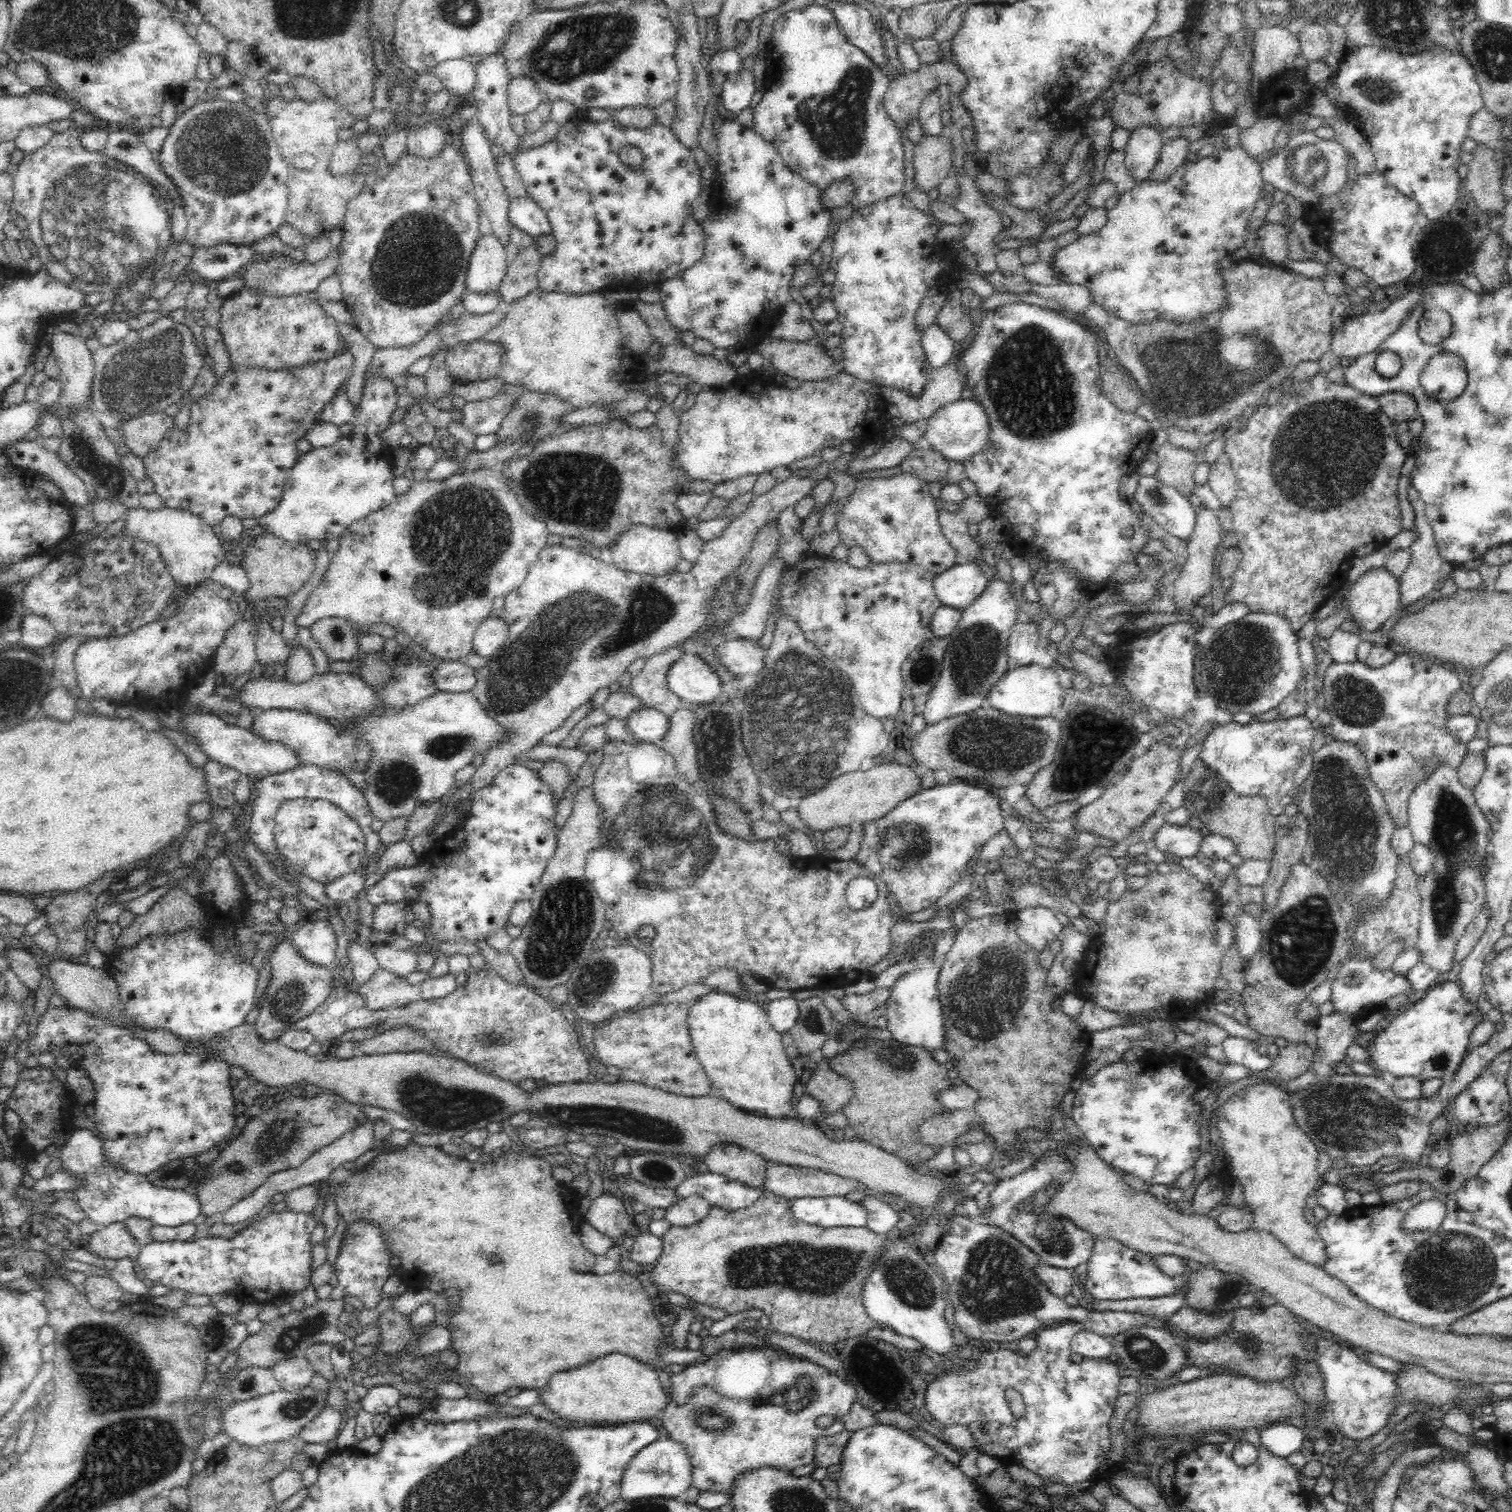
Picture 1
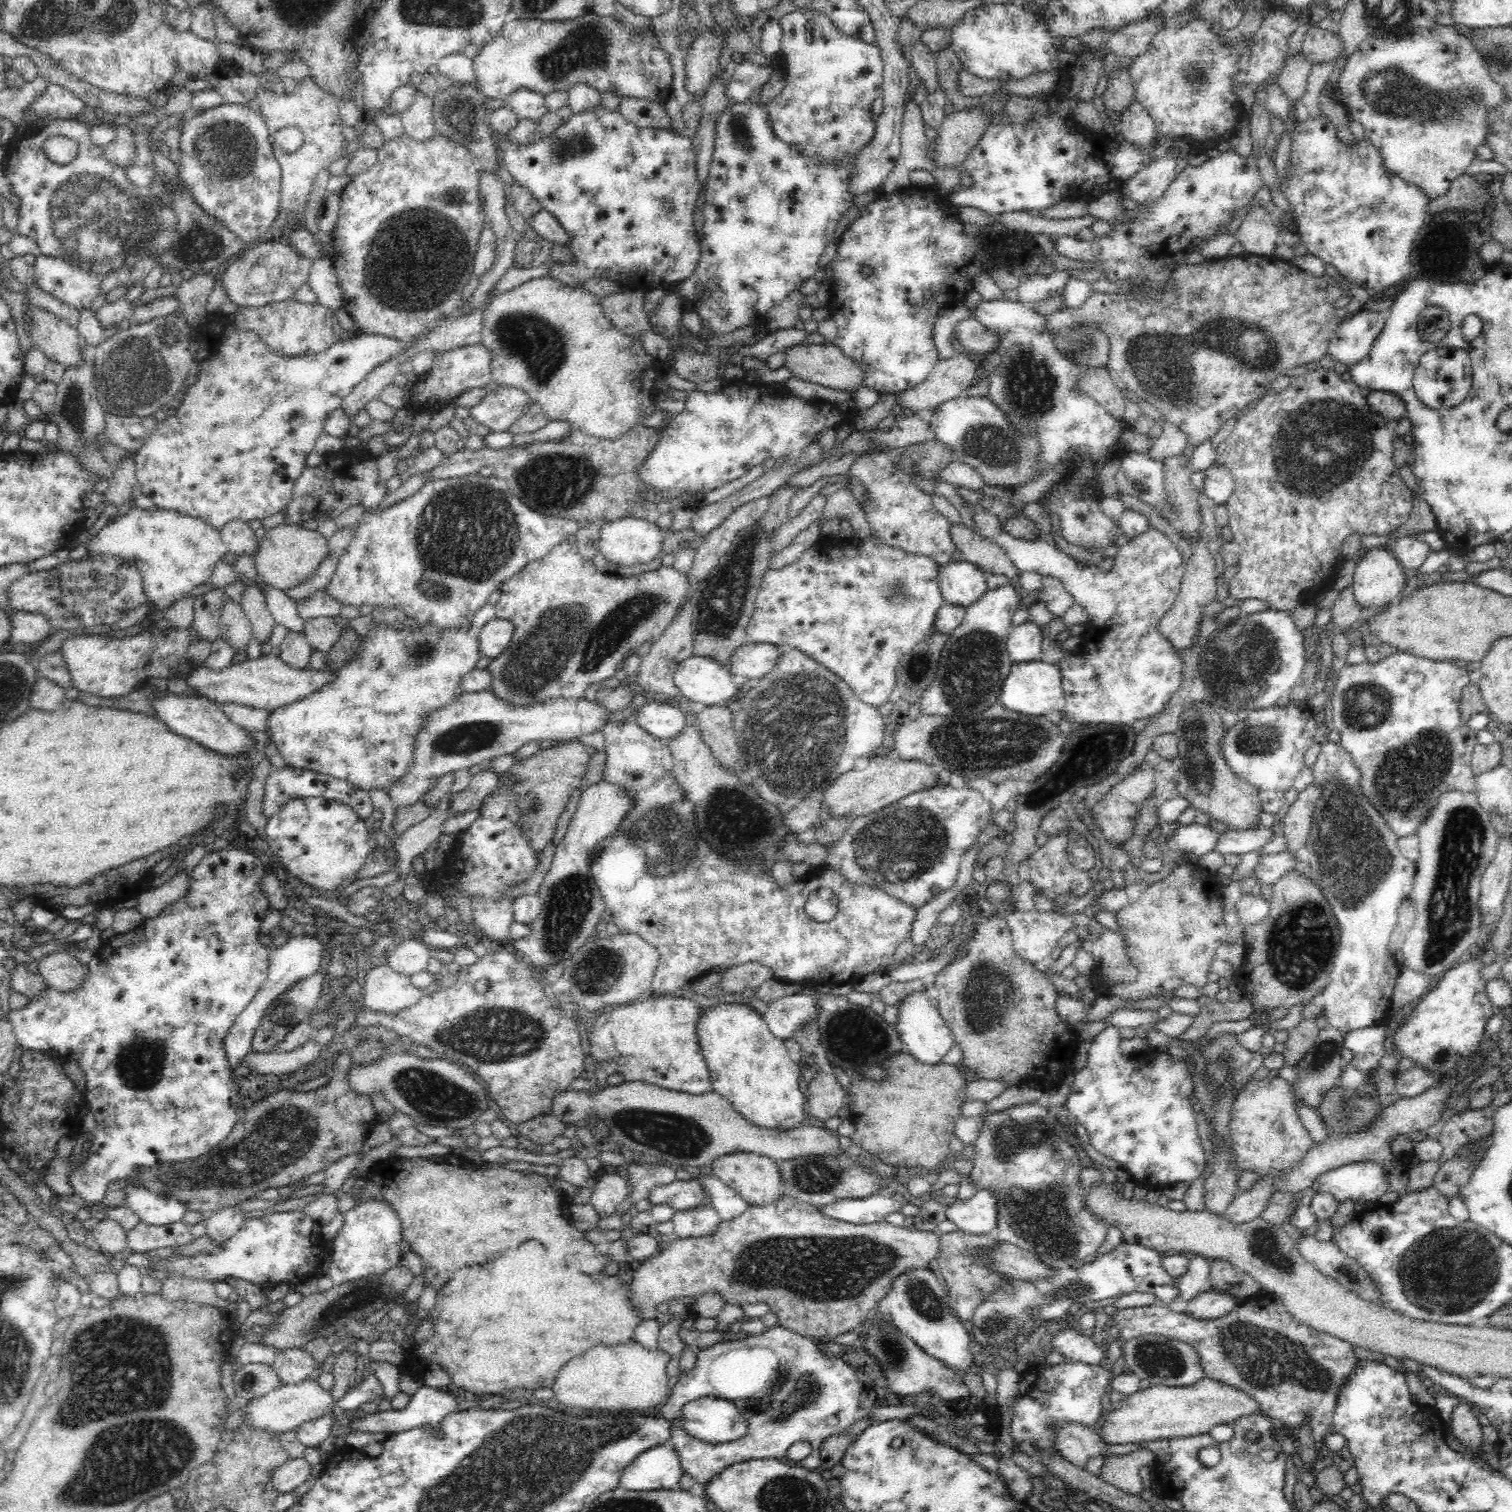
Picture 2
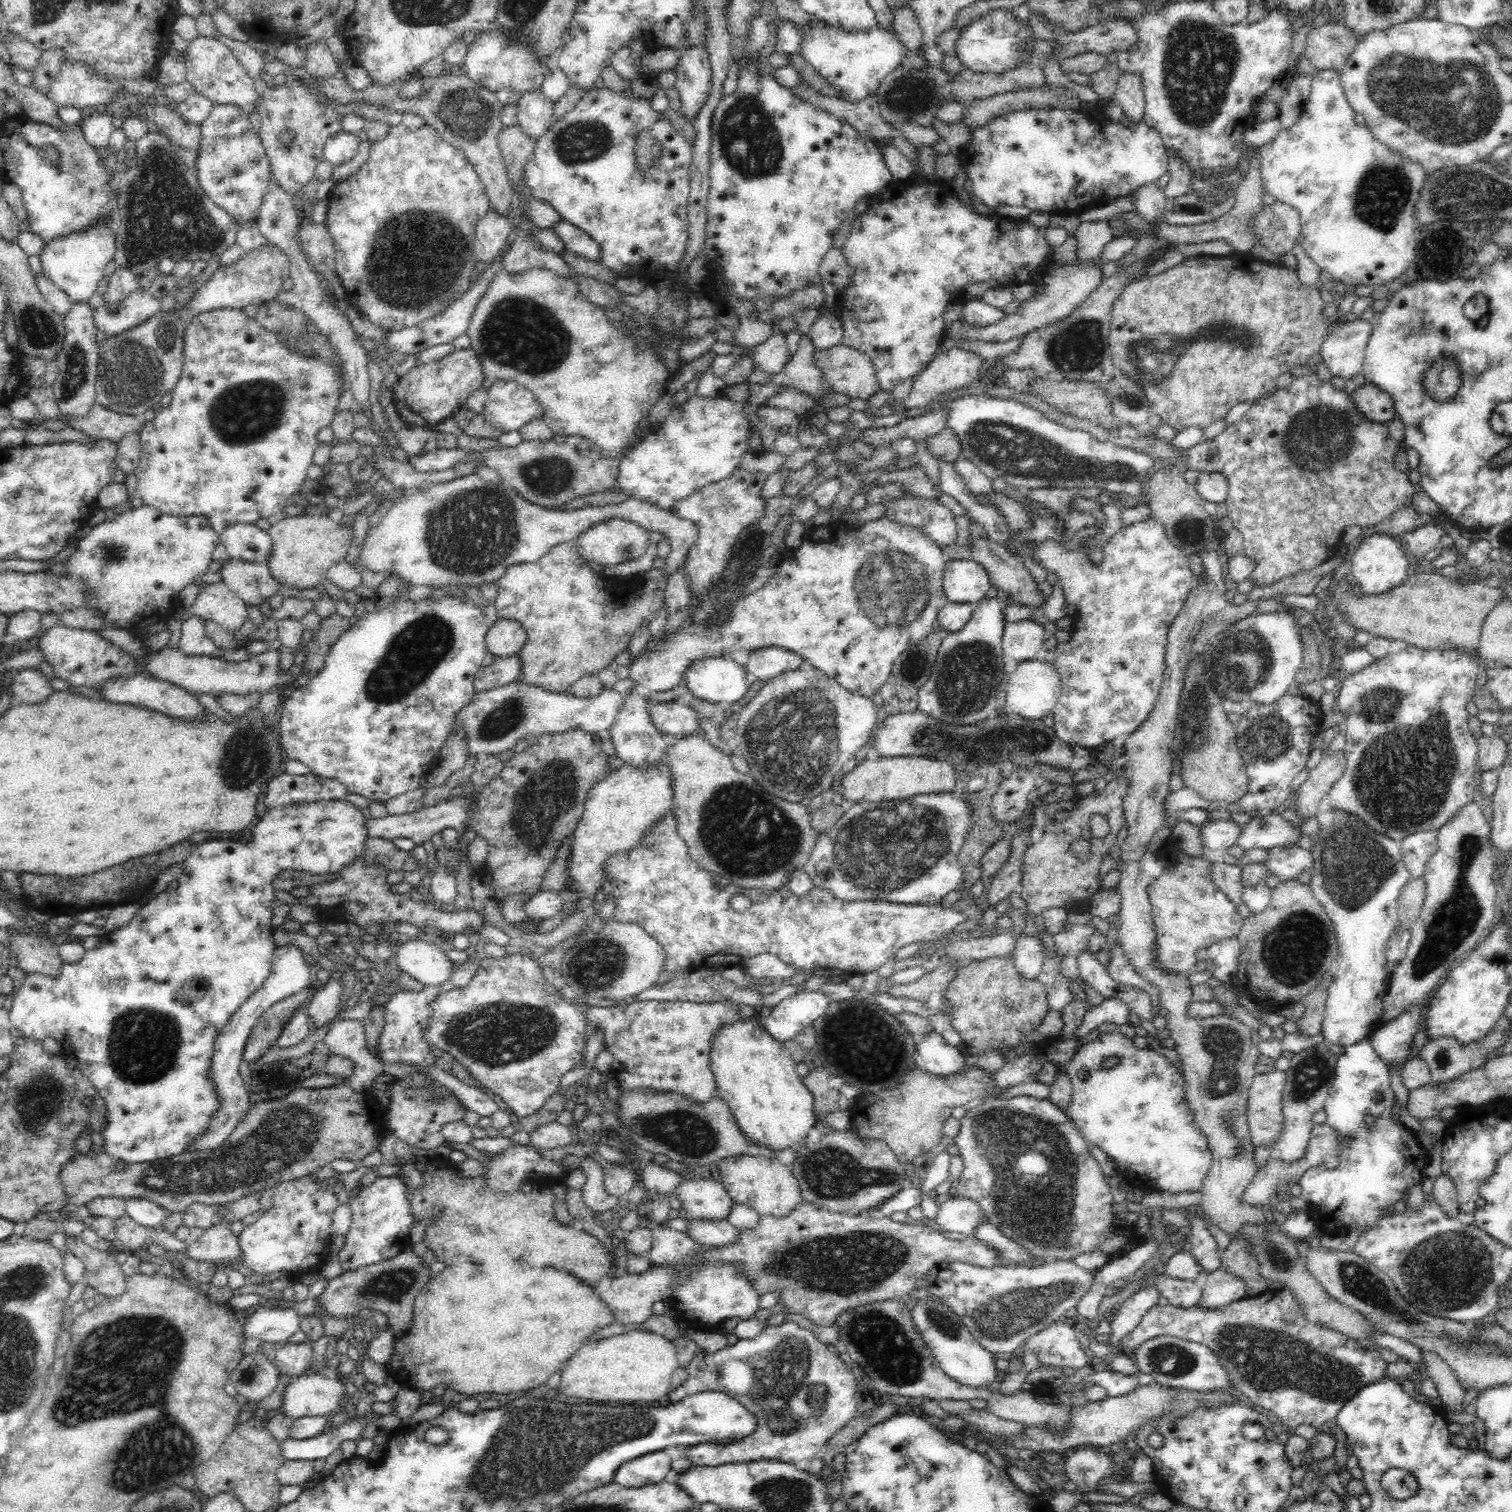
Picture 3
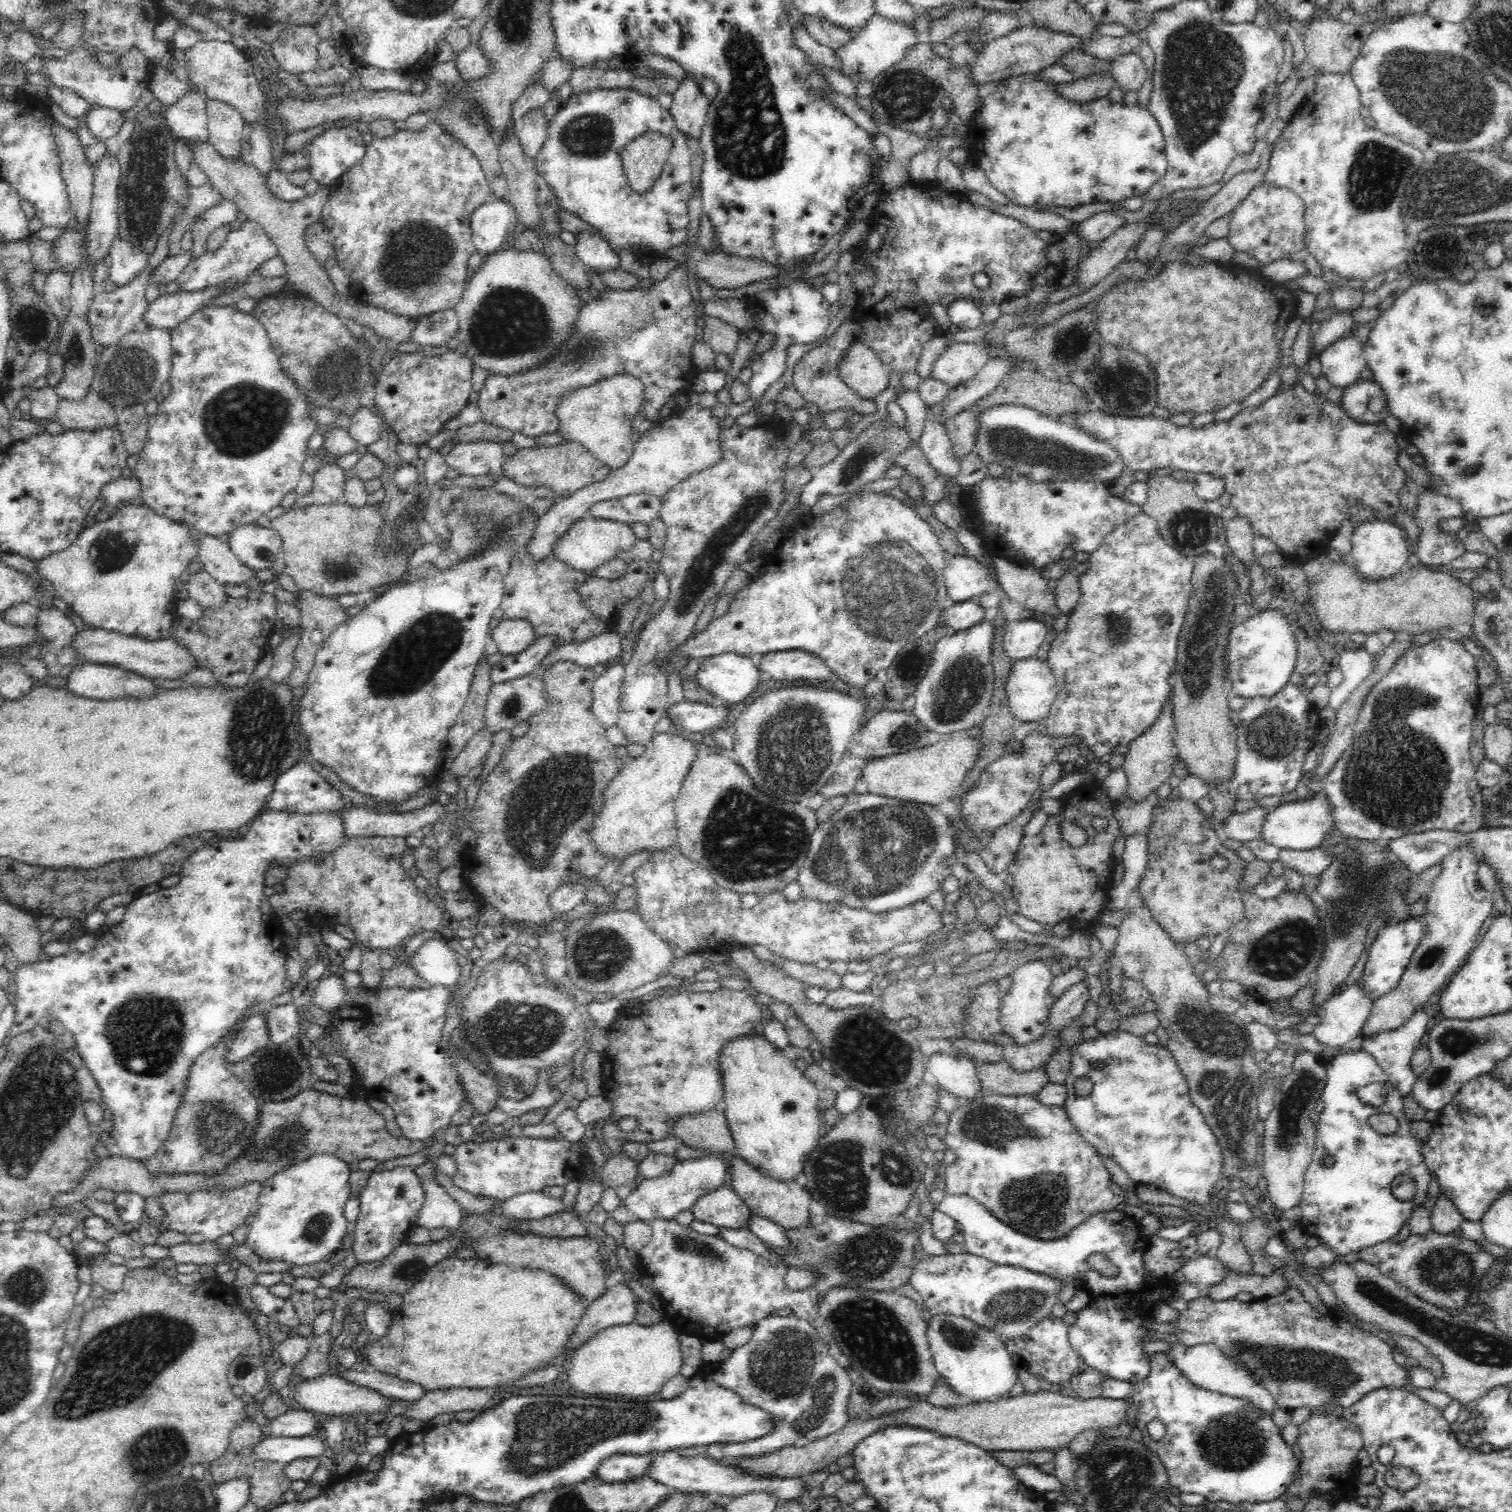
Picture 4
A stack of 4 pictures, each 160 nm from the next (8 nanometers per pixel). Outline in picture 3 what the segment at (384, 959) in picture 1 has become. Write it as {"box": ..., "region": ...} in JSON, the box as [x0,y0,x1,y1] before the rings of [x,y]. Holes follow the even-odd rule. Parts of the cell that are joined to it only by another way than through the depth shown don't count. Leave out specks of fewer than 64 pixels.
{"box":[395,938,453,986],"region":[[[428,938],[413,939],[395,949],[398,968],[424,986],[445,985],[450,978],[453,963]]]}

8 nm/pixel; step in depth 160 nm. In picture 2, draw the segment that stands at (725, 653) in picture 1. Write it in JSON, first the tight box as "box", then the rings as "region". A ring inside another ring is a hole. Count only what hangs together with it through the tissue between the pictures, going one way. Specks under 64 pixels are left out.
{"box":[730,643,781,678],"region":[[[744,643],[730,656],[731,673],[744,678],[762,678],[772,670],[781,648],[770,643]]]}

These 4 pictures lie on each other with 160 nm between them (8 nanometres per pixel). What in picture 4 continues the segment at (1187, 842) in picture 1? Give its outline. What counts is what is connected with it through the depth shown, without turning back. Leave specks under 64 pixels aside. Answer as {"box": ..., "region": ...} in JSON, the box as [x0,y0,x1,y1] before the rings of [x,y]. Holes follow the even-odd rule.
{"box":[1221,808,1269,843],"region":[[[1252,808],[1243,814],[1232,814],[1228,816],[1221,828],[1228,839],[1241,843],[1260,839],[1263,819],[1269,814],[1264,808]]]}

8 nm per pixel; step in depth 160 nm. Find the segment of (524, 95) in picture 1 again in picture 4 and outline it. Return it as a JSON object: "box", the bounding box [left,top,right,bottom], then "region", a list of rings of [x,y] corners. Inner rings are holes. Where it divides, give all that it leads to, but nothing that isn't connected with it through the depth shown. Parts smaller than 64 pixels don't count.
{"box":[517,106,549,158],"region":[[[544,106],[529,111],[521,118],[517,126],[517,135],[524,154],[535,158],[548,136],[549,120],[545,116]]]}

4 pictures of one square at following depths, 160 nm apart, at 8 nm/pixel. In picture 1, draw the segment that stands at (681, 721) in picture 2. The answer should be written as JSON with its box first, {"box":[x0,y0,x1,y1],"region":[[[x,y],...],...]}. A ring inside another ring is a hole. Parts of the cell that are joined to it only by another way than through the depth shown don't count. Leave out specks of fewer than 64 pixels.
{"box":[624,706,668,744],"region":[[[642,706],[624,718],[626,731],[634,742],[659,744],[668,730],[668,717],[656,709]]]}

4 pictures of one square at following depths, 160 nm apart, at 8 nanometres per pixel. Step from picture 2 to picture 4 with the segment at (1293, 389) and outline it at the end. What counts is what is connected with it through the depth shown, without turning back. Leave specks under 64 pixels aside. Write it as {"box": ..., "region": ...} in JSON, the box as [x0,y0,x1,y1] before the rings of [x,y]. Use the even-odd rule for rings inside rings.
{"box":[1066,384,1408,563],"region":[[[1294,384],[1289,390],[1277,393],[1275,396],[1268,398],[1261,406],[1254,409],[1246,408],[1238,414],[1235,414],[1230,420],[1226,422],[1212,423],[1206,425],[1197,431],[1189,428],[1189,426],[1179,427],[1173,425],[1166,419],[1154,418],[1151,415],[1145,417],[1119,417],[1118,415],[1109,415],[1104,411],[1092,409],[1086,414],[1078,415],[1077,417],[1068,416],[1066,421],[1070,421],[1078,427],[1083,428],[1086,432],[1089,432],[1094,438],[1097,438],[1100,442],[1107,442],[1114,450],[1117,450],[1122,454],[1122,459],[1128,465],[1128,471],[1132,473],[1146,472],[1151,473],[1154,470],[1170,468],[1176,469],[1176,474],[1179,476],[1183,474],[1200,474],[1209,473],[1219,477],[1224,481],[1225,492],[1230,494],[1230,502],[1232,508],[1236,511],[1238,517],[1246,518],[1246,521],[1250,522],[1250,529],[1254,533],[1254,537],[1264,536],[1268,540],[1272,541],[1276,550],[1286,560],[1294,561],[1298,560],[1301,563],[1306,562],[1314,556],[1325,554],[1328,549],[1329,540],[1336,534],[1338,527],[1342,524],[1342,521],[1348,517],[1349,511],[1352,511],[1353,506],[1360,502],[1360,508],[1366,508],[1374,510],[1374,516],[1381,521],[1392,521],[1392,518],[1398,515],[1398,495],[1399,490],[1405,485],[1408,477],[1405,475],[1405,471],[1397,464],[1398,454],[1404,448],[1402,437],[1390,430],[1384,422],[1380,423],[1360,423],[1356,422],[1344,409],[1342,409],[1341,402],[1332,402],[1322,394],[1311,393],[1306,390],[1302,384]]]}

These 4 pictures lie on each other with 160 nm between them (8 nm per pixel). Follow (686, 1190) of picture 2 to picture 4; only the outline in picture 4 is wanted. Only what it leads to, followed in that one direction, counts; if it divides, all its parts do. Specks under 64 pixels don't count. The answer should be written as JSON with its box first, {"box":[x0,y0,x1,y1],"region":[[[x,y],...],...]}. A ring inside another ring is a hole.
{"box":[689,1185,752,1229],"region":[[[730,1185],[718,1186],[716,1190],[702,1194],[689,1210],[696,1220],[733,1229],[745,1228],[752,1213]]]}

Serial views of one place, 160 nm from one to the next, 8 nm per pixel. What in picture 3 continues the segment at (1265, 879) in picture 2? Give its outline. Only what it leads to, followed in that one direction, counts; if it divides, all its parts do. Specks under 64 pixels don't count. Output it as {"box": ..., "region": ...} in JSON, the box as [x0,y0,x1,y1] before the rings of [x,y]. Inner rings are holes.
{"box":[1264,844,1314,881],"region":[[[1290,844],[1271,851],[1264,864],[1272,878],[1287,881],[1309,871],[1314,860],[1310,851]]]}

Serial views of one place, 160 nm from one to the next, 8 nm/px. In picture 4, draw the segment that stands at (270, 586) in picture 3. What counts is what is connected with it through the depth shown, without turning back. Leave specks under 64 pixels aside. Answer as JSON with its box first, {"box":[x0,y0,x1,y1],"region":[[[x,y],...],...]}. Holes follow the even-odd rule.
{"box":[198,536,256,586],"region":[[[199,536],[198,560],[204,568],[221,585],[249,586],[256,576],[256,570],[244,566],[240,559],[230,550],[228,542],[222,542],[217,537]]]}

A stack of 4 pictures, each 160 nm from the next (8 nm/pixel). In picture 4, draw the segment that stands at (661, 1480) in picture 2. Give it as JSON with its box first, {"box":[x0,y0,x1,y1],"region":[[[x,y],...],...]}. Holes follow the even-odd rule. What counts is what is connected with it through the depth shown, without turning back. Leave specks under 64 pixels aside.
{"box":[597,1454,653,1483],"region":[[[620,1454],[607,1458],[597,1470],[599,1478],[604,1482],[623,1483],[630,1479],[643,1477],[648,1474],[653,1463],[653,1456]]]}

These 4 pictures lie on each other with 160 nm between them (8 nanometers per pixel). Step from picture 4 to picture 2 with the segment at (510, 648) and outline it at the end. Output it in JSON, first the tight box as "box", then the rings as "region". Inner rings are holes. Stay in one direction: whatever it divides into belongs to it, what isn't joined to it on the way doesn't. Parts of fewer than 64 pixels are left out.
{"box":[478,617,514,658],"region":[[[498,617],[486,622],[479,631],[478,650],[488,658],[502,654],[511,642],[514,625]]]}

